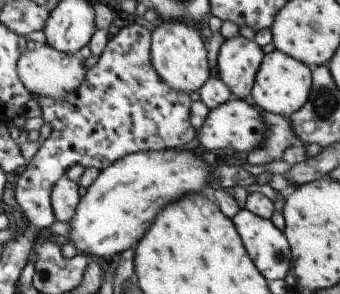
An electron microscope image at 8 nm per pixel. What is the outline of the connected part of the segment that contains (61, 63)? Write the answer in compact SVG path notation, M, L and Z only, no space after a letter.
M37 43L34 50L26 49L17 60L17 73L22 84L33 96L45 96L64 101L86 80L88 68L79 54L66 54L48 43Z

